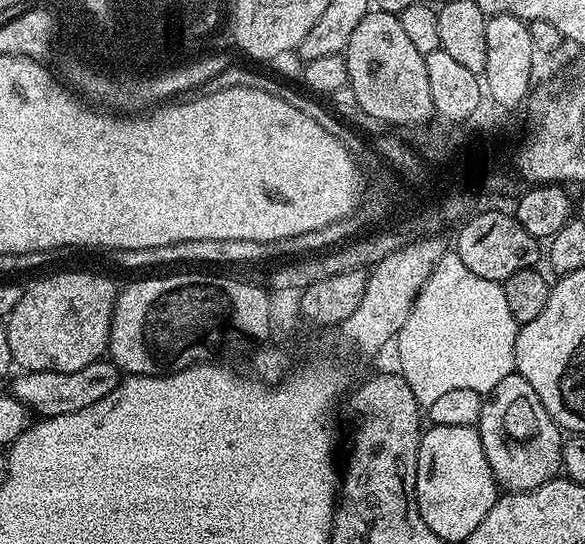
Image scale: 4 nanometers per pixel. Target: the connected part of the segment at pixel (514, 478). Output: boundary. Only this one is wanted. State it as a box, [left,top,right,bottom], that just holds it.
[478,371,562,493]

